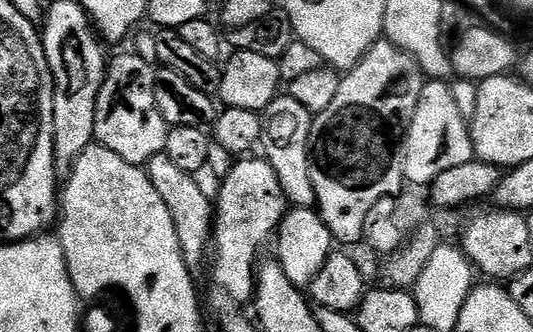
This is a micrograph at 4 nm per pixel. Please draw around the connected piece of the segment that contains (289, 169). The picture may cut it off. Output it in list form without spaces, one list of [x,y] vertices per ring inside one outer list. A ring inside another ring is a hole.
[[[288,95],[275,97],[268,107],[262,110],[262,139],[260,153],[276,171],[280,187],[291,206],[309,209],[315,204],[312,175],[310,174],[310,132],[314,126],[312,114],[303,105],[296,103]]]

